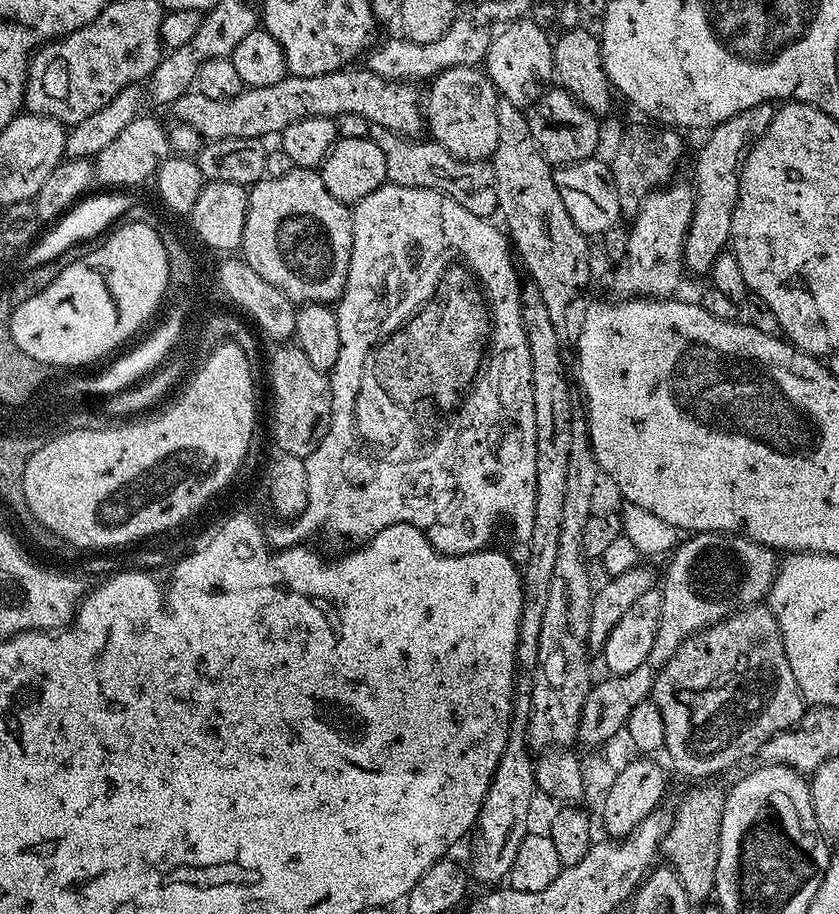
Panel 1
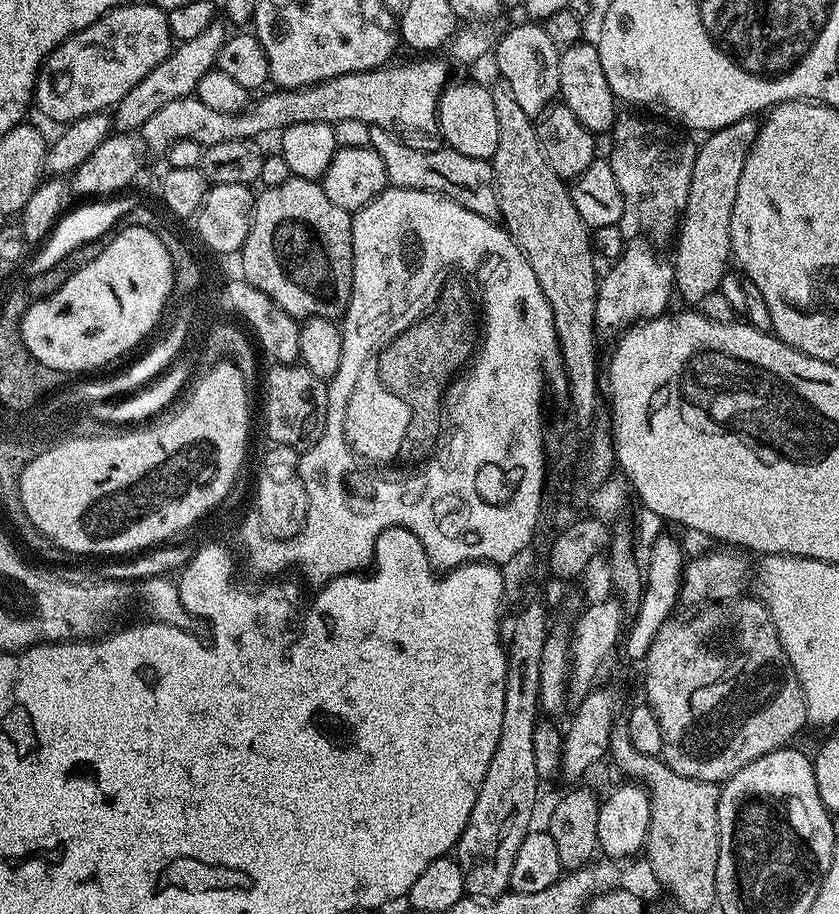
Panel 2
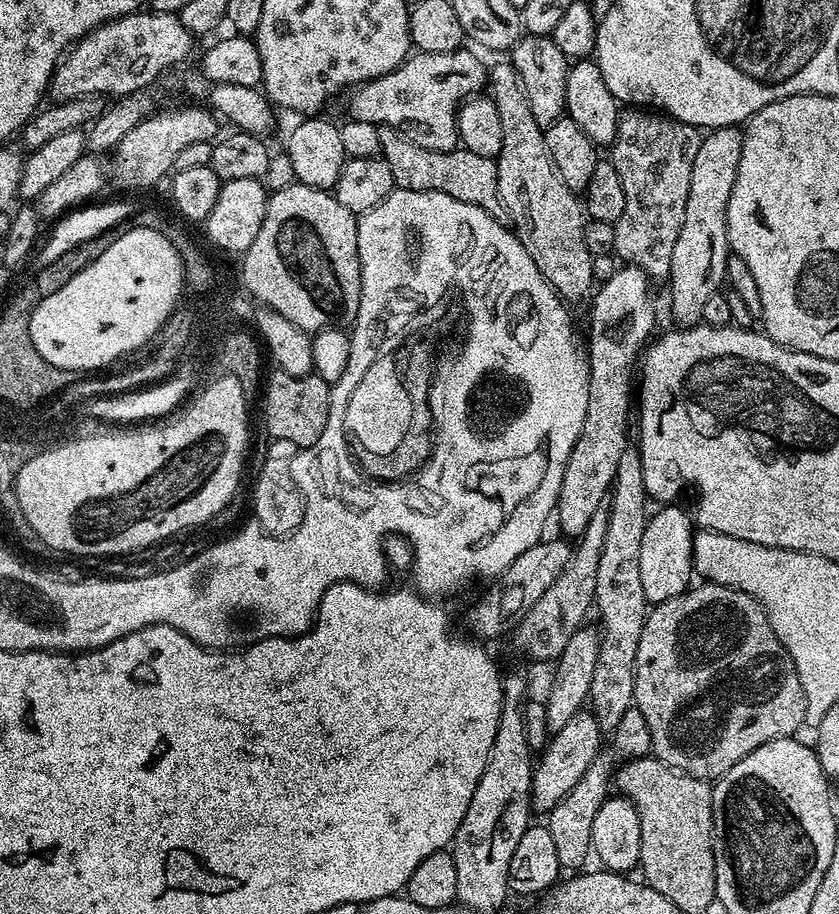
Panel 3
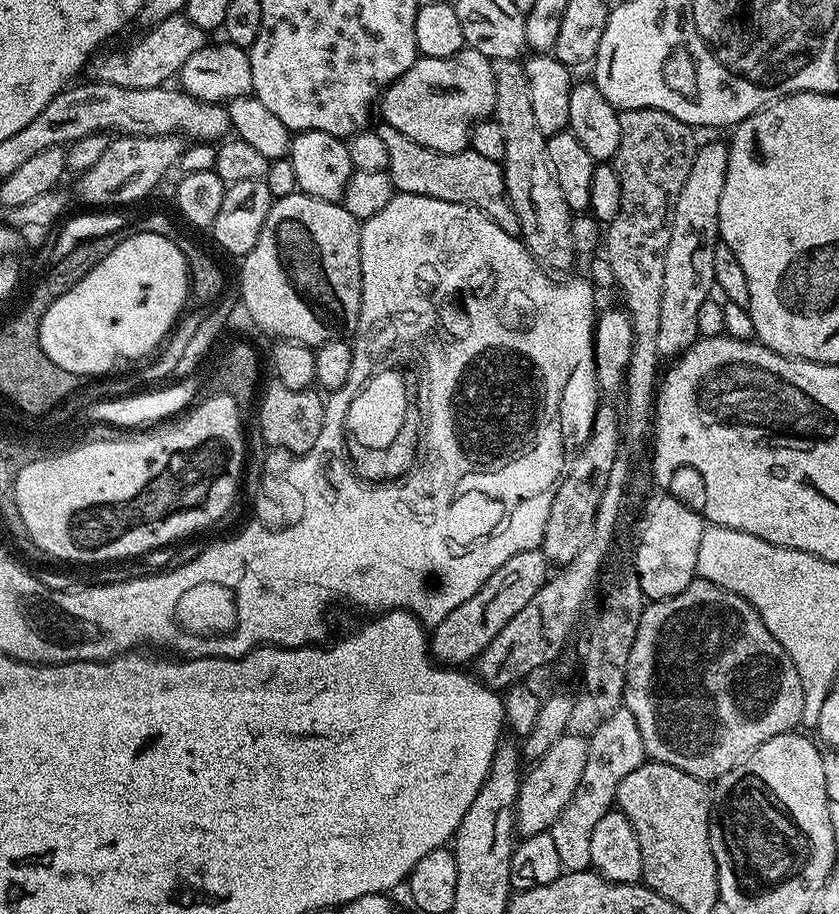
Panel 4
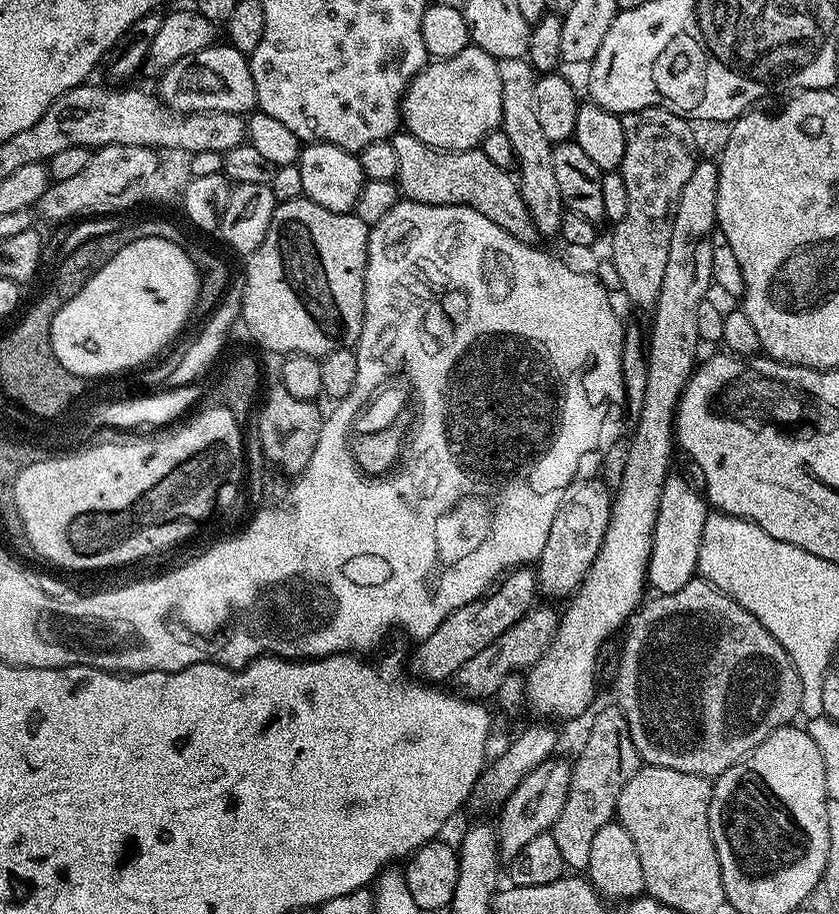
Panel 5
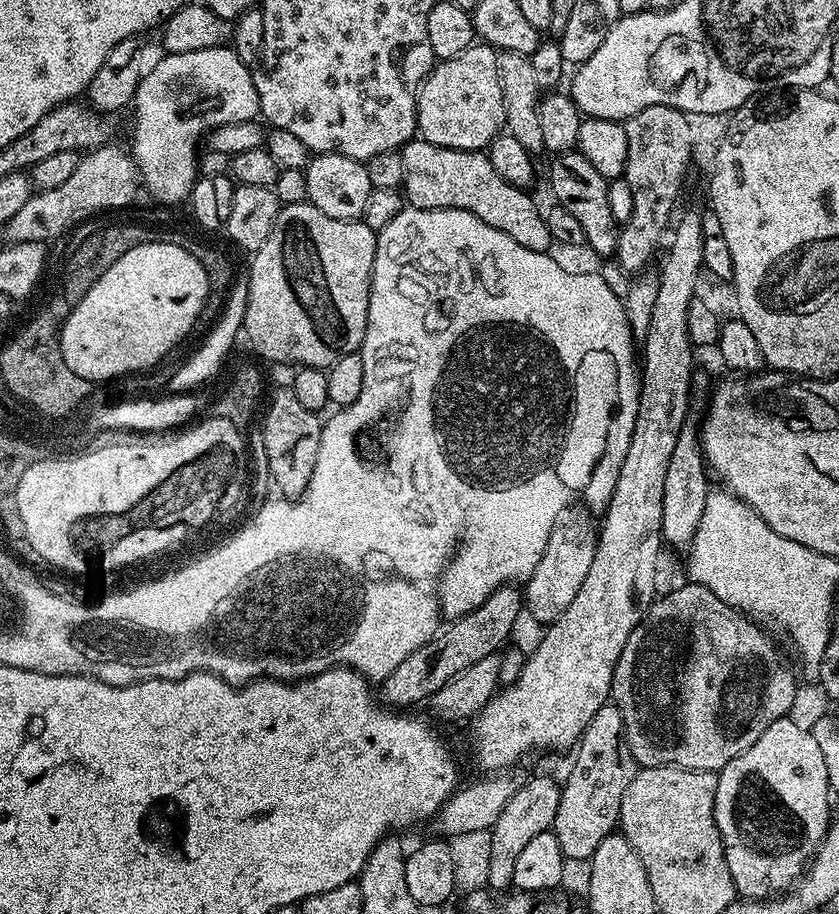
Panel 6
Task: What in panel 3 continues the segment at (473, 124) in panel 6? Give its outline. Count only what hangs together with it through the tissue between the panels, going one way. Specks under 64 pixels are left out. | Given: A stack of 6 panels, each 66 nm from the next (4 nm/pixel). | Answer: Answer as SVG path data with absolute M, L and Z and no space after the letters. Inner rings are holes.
M413 51L407 60L390 70L390 74L382 74L359 85L347 97L347 115L377 126L390 126L426 150L453 151L460 138L456 113L465 100L475 97L486 84L486 64L484 68L475 51L464 51L446 54Z

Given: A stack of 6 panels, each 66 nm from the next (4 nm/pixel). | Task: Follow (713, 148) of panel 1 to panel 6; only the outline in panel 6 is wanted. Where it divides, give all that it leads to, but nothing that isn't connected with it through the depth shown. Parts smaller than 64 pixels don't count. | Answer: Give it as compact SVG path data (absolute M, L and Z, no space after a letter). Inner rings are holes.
M688 212L675 221L670 232L670 243L663 253L664 265L658 268L658 299L654 301L654 314L650 314L650 334L642 346L642 371L640 372L640 401L634 422L634 434L626 450L626 458L618 470L614 490L607 508L602 513L604 525L599 525L594 550L594 563L591 564L578 595L570 601L570 606L554 623L543 629L544 637L536 644L532 653L527 653L521 663L518 678L505 684L492 696L474 719L472 727L472 756L476 764L488 774L513 767L527 752L535 748L568 748L580 739L580 735L590 726L590 718L598 714L602 705L609 703L612 694L614 666L626 646L626 638L638 626L641 616L647 612L653 600L657 599L656 567L660 564L662 549L662 494L666 490L666 462L678 442L678 434L689 417L688 399L694 395L692 379L692 352L694 345L688 338L686 314L690 302L697 299L696 283L702 277L704 259L704 222L701 213Z

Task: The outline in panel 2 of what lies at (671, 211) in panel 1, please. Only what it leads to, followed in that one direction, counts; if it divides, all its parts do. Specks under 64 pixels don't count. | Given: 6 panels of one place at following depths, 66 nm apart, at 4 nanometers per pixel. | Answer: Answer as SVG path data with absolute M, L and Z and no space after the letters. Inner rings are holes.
M636 238L625 247L617 260L612 261L610 274L599 277L596 289L596 327L601 333L616 332L635 325L641 320L651 320L653 316L663 316L669 311L668 299L674 296L674 268L655 252L651 243Z

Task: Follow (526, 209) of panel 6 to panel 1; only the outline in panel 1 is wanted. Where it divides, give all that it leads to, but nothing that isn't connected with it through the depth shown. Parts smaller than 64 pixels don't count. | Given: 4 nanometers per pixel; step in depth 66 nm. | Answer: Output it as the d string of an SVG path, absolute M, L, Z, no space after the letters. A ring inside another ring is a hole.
M377 124L371 125L370 138L379 146L382 154L386 154L386 174L391 183L441 192L466 206L466 210L475 216L492 218L497 215L498 190L494 170L488 160L459 160L441 144L427 139L424 141L424 138L399 136Z

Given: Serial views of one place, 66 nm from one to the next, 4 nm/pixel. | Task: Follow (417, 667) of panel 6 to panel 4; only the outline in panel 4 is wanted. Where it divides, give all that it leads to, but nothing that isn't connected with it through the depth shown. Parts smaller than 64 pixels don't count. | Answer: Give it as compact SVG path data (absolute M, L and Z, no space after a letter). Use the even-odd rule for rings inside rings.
M540 548L522 550L522 554L514 554L514 558L510 558L510 562L502 562L502 566L498 566L498 570L494 570L494 574L490 574L490 578L486 578L486 582L480 587L478 594L466 598L466 602L462 602L462 606L454 606L454 610L450 610L450 614L446 614L446 618L442 618L442 622L438 622L431 629L430 651L433 660L445 666L471 665L476 657L482 654L482 650L486 650L486 646L490 646L490 642L494 642L494 638L498 638L502 626L506 626L506 622L510 622L510 618L514 618L514 614L518 614L518 610L522 610L522 606L526 606L526 602L530 602L530 598L534 598L534 594L538 594L538 590L542 590L542 586L550 579L548 568L550 569L550 561Z

